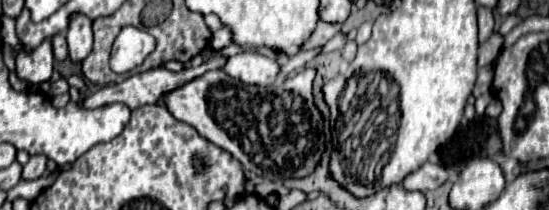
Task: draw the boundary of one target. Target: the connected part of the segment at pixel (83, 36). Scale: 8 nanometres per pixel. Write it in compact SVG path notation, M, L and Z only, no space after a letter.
M73 16L67 30L67 42L69 42L71 62L83 62L89 56L93 46L91 20L85 16Z

